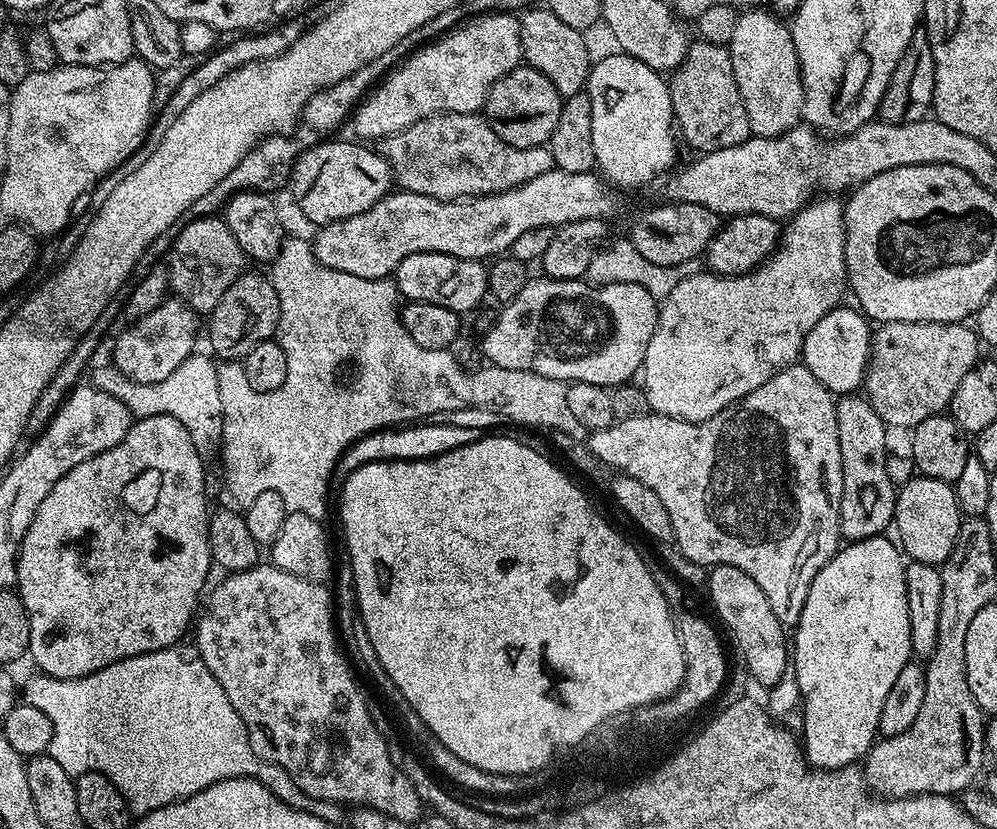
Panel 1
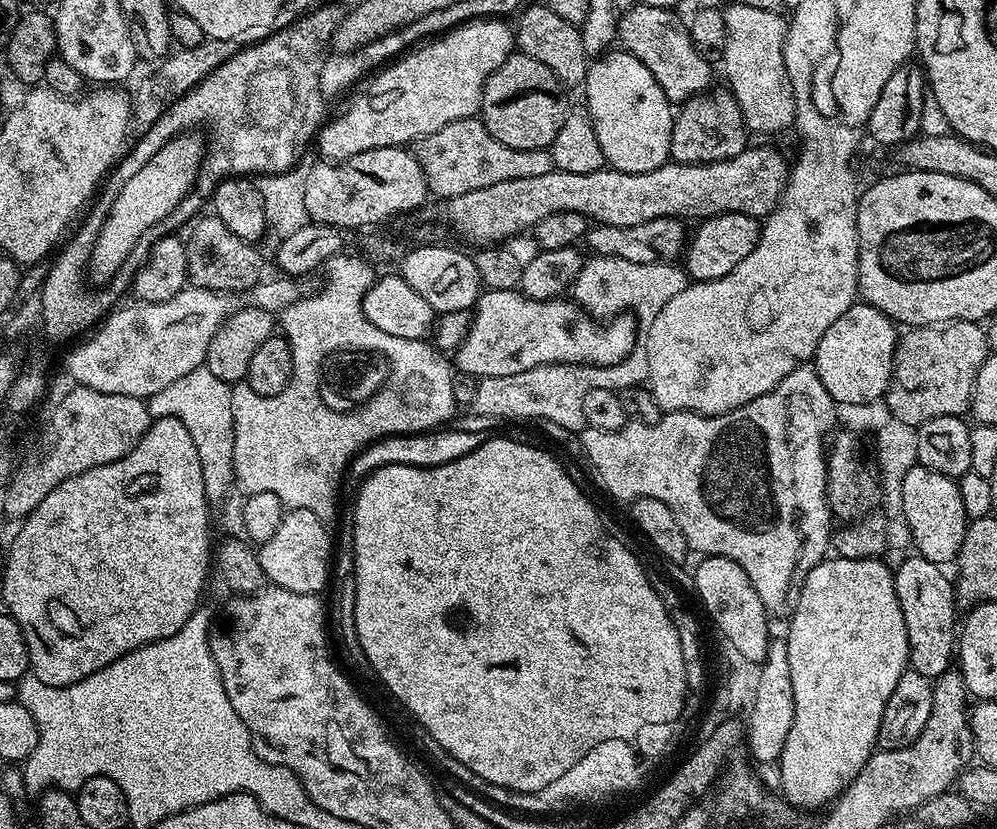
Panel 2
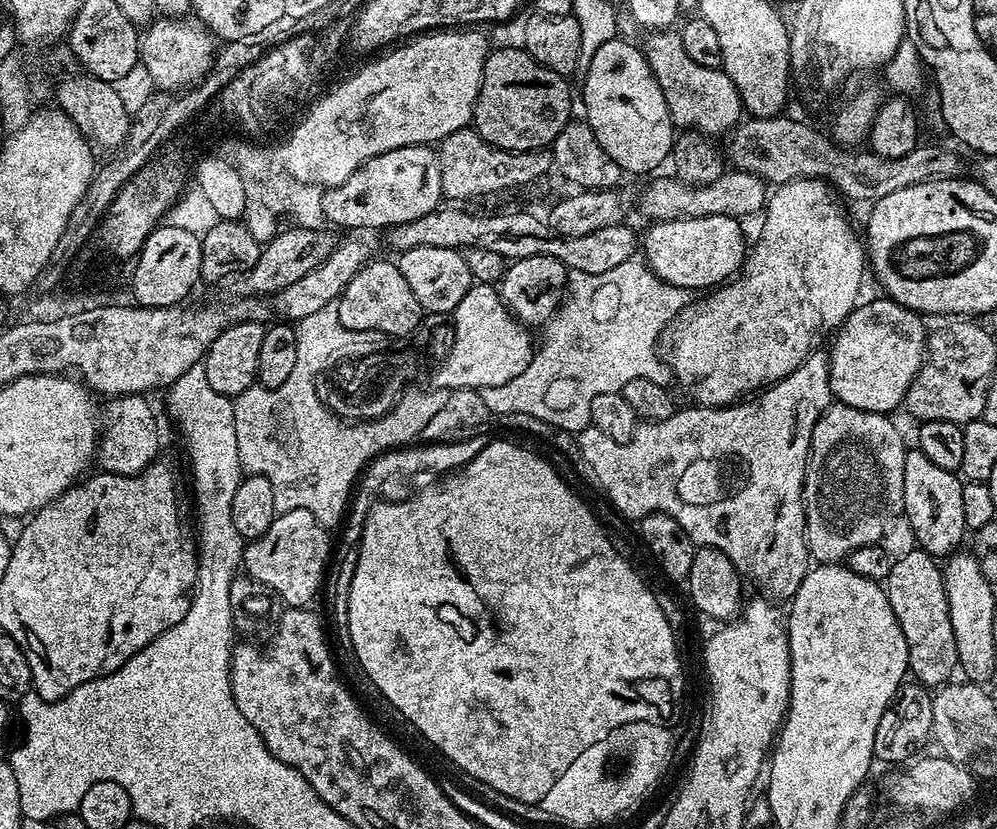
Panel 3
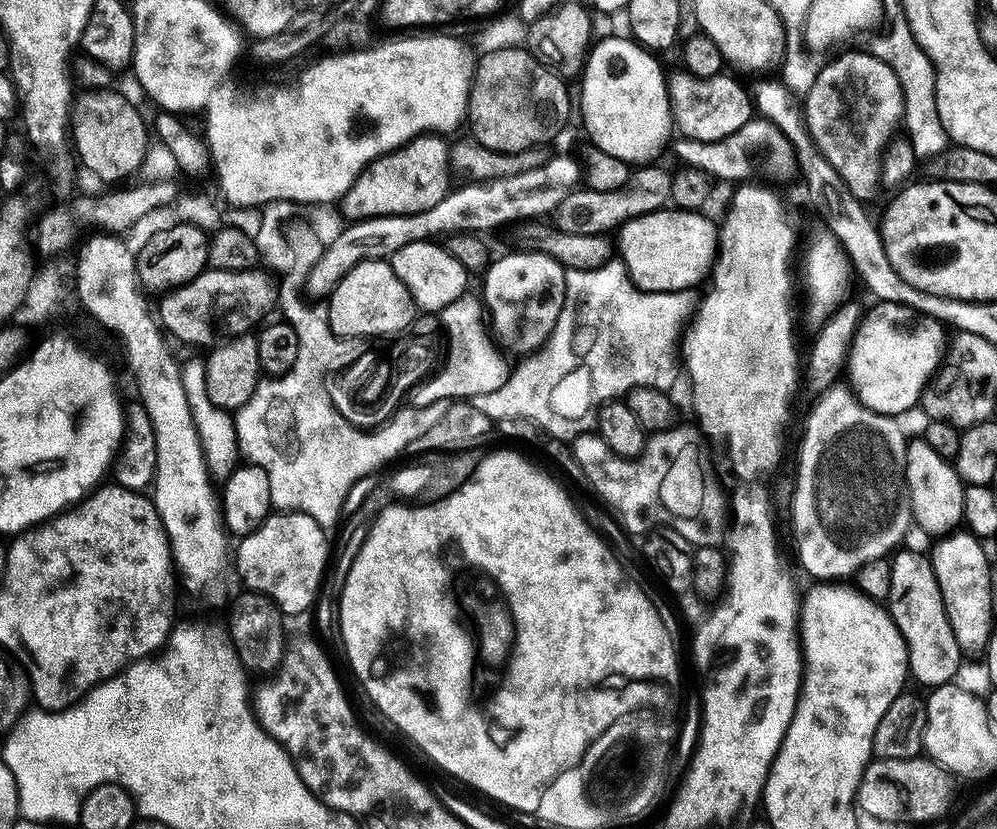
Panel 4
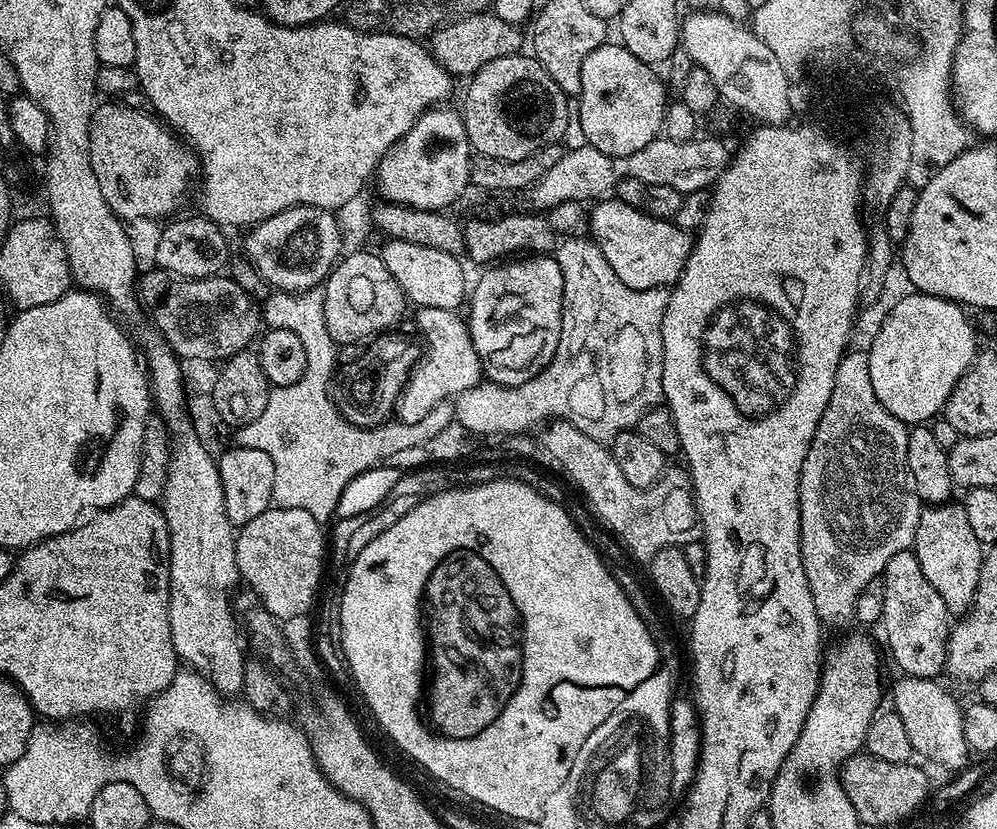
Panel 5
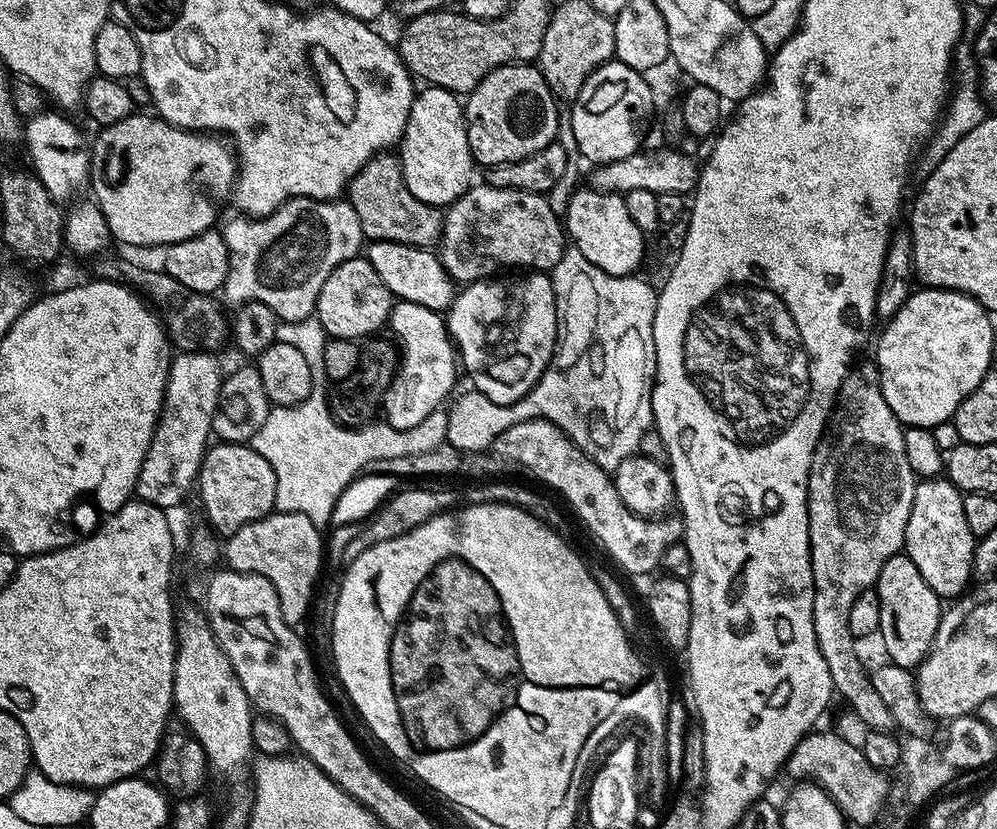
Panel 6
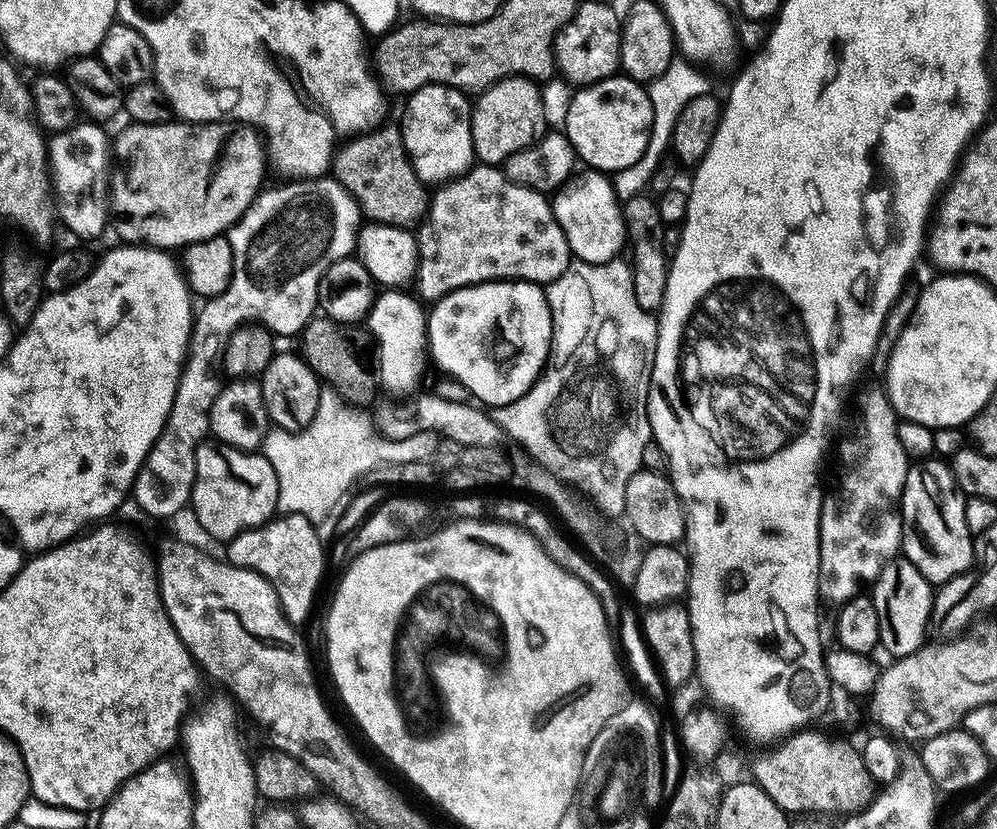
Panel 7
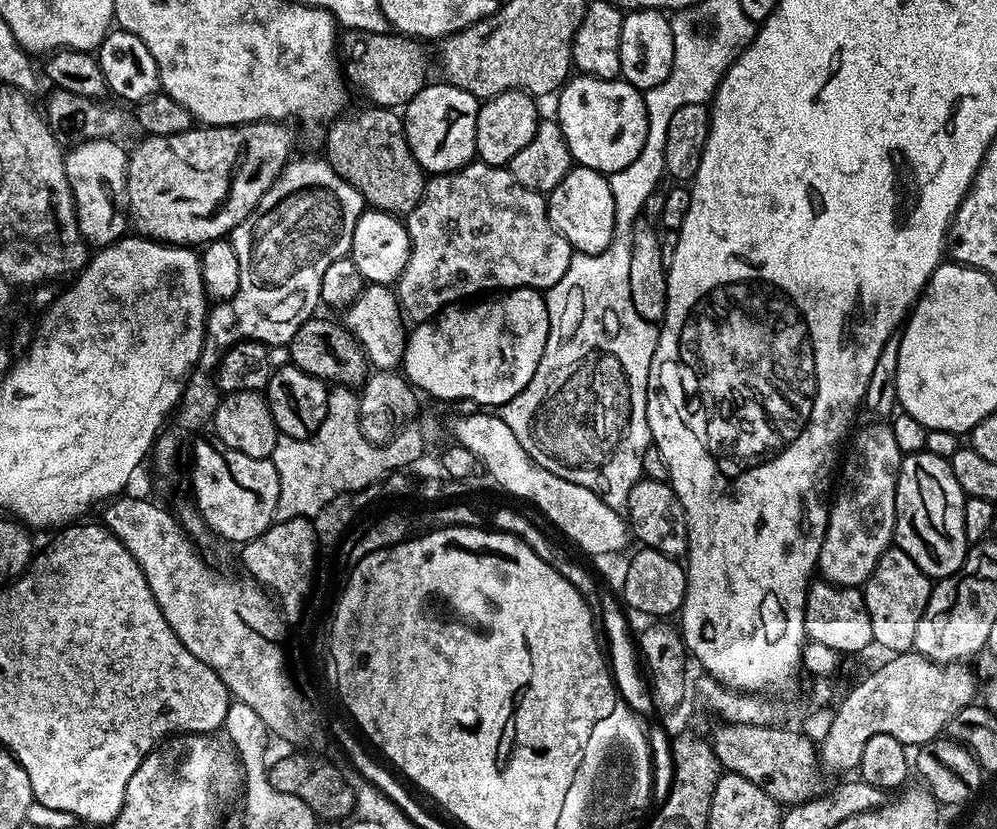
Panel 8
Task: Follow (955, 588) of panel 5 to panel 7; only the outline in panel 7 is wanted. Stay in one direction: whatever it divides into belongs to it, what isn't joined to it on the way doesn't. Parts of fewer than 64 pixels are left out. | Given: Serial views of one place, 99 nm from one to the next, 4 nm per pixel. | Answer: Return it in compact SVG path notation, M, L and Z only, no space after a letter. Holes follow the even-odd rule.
M925 458L919 461L918 466L909 467L904 486L906 495L902 501L902 519L905 526L902 537L903 559L909 560L933 586L939 586L947 580L954 579L955 576L962 575L972 564L974 537L968 529L966 497L956 487L951 467L943 459Z

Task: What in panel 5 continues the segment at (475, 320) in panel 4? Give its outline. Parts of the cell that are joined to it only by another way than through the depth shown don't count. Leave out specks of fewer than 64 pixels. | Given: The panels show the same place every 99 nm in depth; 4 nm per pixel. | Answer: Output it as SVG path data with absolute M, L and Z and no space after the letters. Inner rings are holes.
M420 308L417 311L416 324L428 343L416 362L416 367L404 383L403 395L413 396L417 400L417 413L428 416L434 406L443 400L451 401L459 392L471 393L472 388L482 380L482 361L476 353L472 335L468 333L465 317L456 310L438 310L437 308Z

